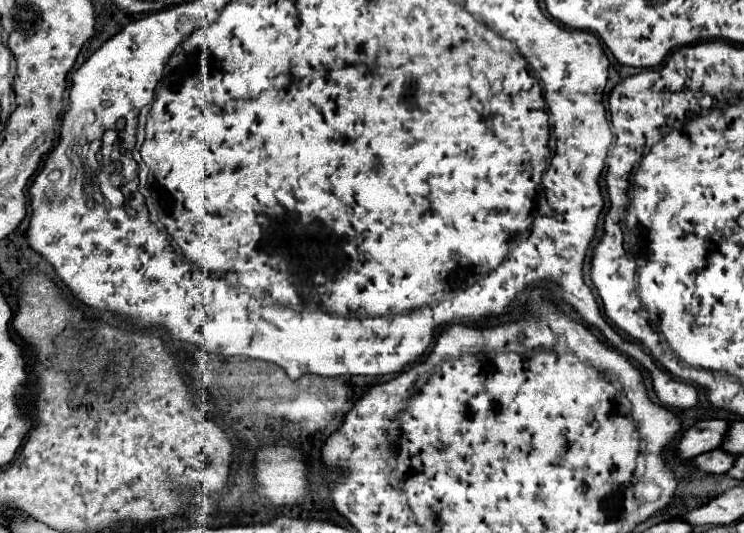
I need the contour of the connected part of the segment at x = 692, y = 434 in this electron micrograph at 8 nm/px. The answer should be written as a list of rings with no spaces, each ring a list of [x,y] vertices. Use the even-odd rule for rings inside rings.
[[[705,419],[695,423],[681,435],[681,441],[677,445],[677,457],[693,459],[699,453],[717,449],[725,439],[725,431],[727,431],[727,421],[721,419]]]

